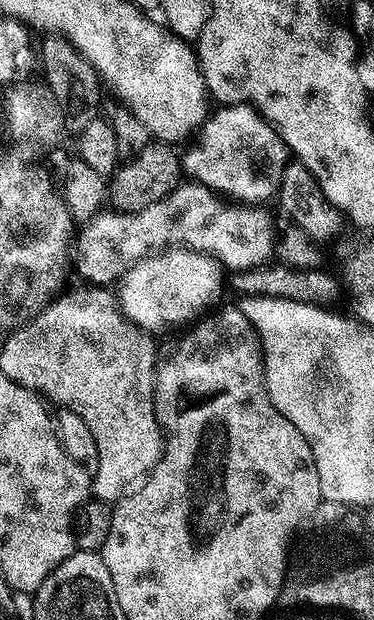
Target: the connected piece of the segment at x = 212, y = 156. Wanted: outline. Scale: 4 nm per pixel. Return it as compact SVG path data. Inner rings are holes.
M235 103L218 106L216 111L217 123L213 117L206 118L199 128L199 134L188 144L190 147L185 155L183 151L180 156L179 167L186 176L197 175L197 179L232 188L248 175L256 176L260 163L281 163L287 159L287 148L281 140L281 134L261 116L256 107ZM216 127L217 135L213 132ZM216 139L221 147L212 147Z

